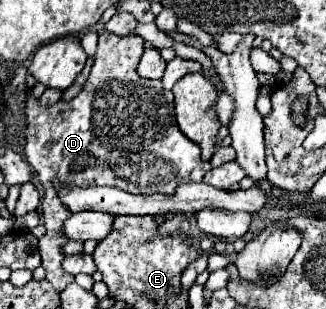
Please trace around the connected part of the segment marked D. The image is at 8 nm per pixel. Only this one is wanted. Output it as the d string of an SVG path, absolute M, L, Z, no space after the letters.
M100 33L98 39L98 51L94 59L94 67L82 87L82 91L76 95L72 101L58 101L52 107L42 107L40 101L32 95L32 89L36 85L36 79L28 73L26 75L26 85L28 85L28 95L26 95L26 161L34 167L42 187L44 187L44 197L42 197L42 219L46 233L40 239L40 255L42 255L42 267L46 269L46 279L54 285L56 291L66 289L68 283L74 281L72 275L68 275L62 269L62 245L66 243L66 237L62 237L60 227L66 217L66 209L62 209L62 203L58 197L54 197L54 187L50 185L50 177L56 175L62 185L78 185L78 187L96 187L96 185L112 185L118 187L126 193L134 195L152 195L152 193L164 193L164 195L174 195L178 185L184 183L200 183L202 177L212 169L210 163L200 161L200 149L194 145L186 135L178 129L176 125L176 115L174 115L174 99L172 91L162 89L160 81L144 79L138 77L136 65L144 53L144 39L136 35L114 35L114 33Z

